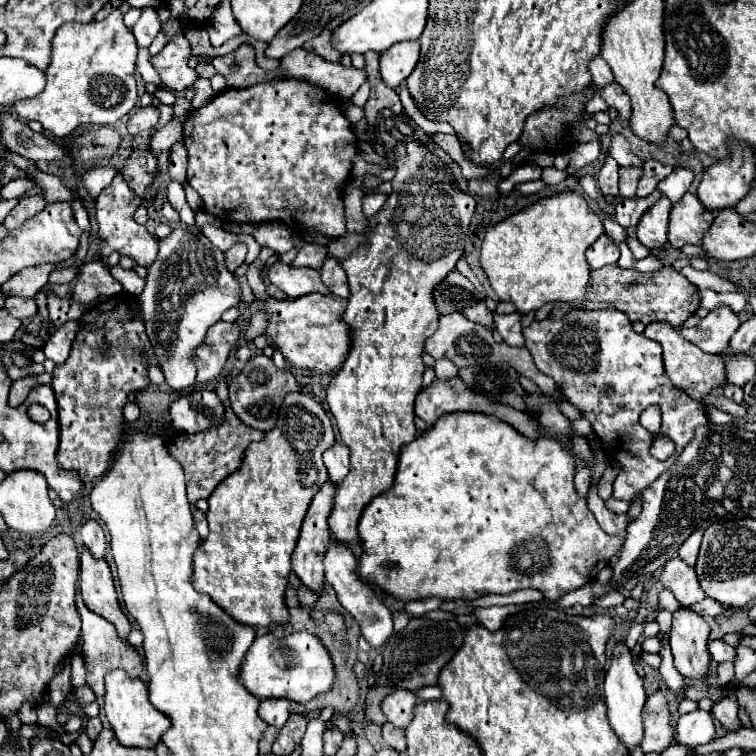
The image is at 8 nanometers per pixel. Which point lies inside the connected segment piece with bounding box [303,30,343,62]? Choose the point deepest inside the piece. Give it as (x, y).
(321, 45)

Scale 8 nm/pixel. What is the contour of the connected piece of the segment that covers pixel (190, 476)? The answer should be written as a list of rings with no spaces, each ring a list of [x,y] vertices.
[[[231,408],[225,410],[223,422],[219,426],[211,426],[211,430],[203,430],[197,434],[177,432],[171,438],[167,450],[185,470],[189,502],[195,504],[199,498],[207,500],[211,496],[211,492],[217,488],[217,484],[225,476],[229,476],[231,472],[235,472],[239,468],[241,458],[243,458],[243,450],[247,448],[247,444],[253,440],[261,440],[261,438],[263,438],[263,432],[239,422],[239,418],[235,418]]]

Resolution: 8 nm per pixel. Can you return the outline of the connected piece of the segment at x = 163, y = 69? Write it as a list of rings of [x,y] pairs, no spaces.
[[[177,34],[167,46],[151,60],[155,70],[161,76],[161,82],[171,92],[183,92],[199,78],[193,68],[189,68],[189,42],[183,34]]]

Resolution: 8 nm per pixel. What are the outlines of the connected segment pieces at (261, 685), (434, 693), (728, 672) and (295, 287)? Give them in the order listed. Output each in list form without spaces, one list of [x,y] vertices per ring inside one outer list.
[[[305,630],[293,632],[283,638],[263,634],[257,636],[255,642],[251,644],[251,650],[243,660],[239,680],[243,680],[243,686],[247,686],[247,690],[261,700],[287,698],[291,702],[303,704],[333,688],[335,664],[325,644]]]
[[[425,686],[423,690],[417,692],[417,696],[419,696],[419,700],[439,700],[439,698],[443,698],[443,690],[441,690],[441,686]]]
[[[723,662],[717,668],[717,680],[719,684],[731,684],[733,682],[733,662]]]
[[[277,262],[269,270],[269,280],[277,288],[281,288],[289,298],[299,298],[311,292],[331,294],[331,290],[321,282],[321,276],[313,268],[291,268],[287,264]]]

